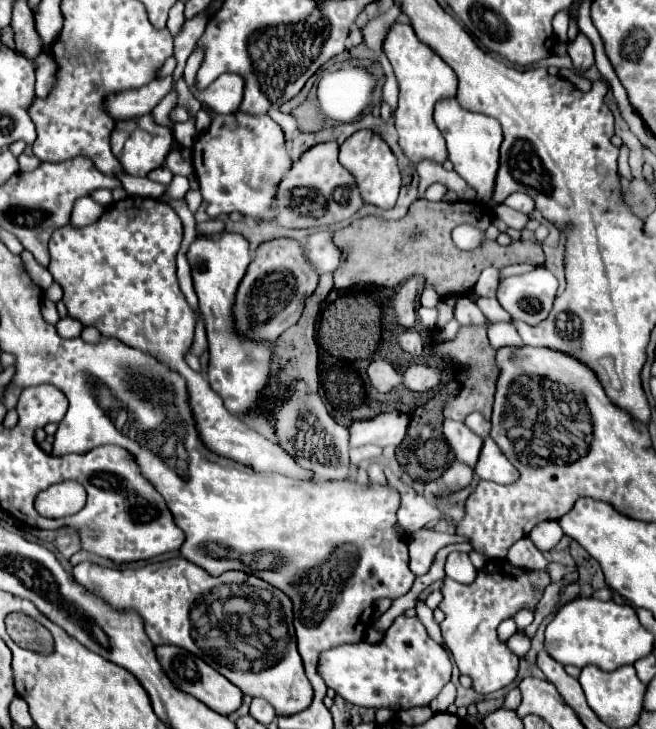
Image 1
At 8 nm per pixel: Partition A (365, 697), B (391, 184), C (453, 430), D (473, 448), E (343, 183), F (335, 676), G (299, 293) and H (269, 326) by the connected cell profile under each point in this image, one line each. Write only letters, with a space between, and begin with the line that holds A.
A F
B
C D
E
G H

